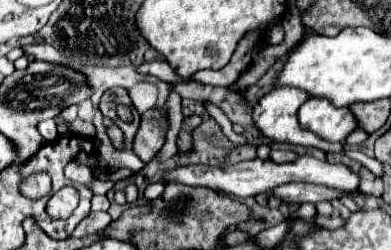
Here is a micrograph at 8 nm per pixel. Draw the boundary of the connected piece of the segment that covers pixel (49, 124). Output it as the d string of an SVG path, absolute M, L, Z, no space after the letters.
M49 119L49 121L43 121L39 123L39 133L43 135L43 139L49 143L51 139L55 139L59 133L57 133L57 123L55 119Z

